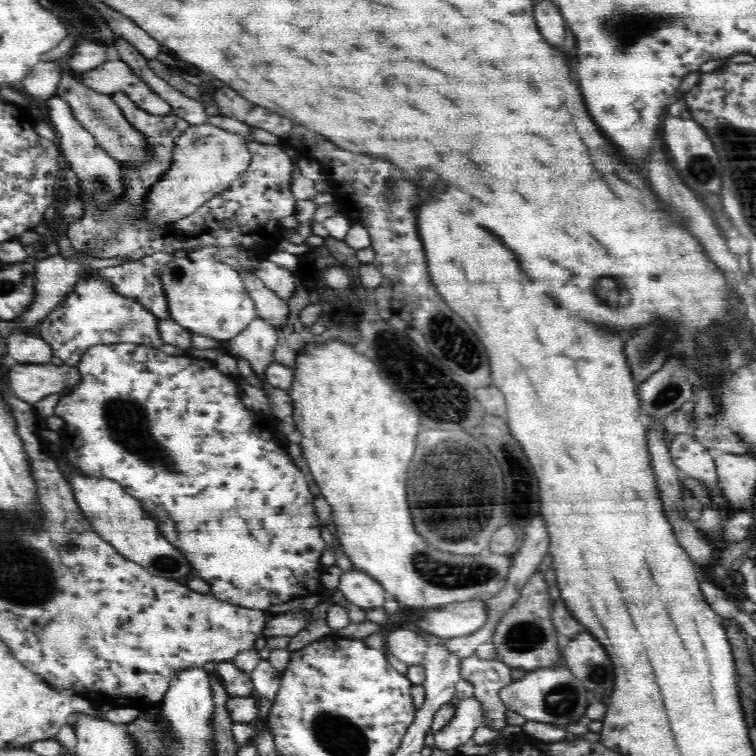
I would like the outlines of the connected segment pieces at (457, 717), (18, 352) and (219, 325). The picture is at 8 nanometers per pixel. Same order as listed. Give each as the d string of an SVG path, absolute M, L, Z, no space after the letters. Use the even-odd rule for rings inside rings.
M473 696L460 700L455 708L454 718L442 730L434 732L436 742L433 746L440 750L458 749L472 739L478 726L489 728L489 720L483 715L481 702Z
M24 332L12 333L4 339L8 358L12 363L43 365L52 358L52 347L42 337L28 336Z
M175 257L161 267L160 279L169 302L170 319L192 330L192 333L216 340L230 340L257 317L255 302L246 291L241 274L233 266L215 258L194 262L188 257Z

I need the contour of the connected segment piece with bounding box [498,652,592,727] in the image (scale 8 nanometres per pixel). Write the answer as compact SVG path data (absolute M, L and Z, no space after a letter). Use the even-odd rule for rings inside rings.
M560 652L561 656L560 663L553 667L534 669L523 678L502 687L498 694L506 705L506 710L514 710L527 720L554 724L558 727L565 727L568 724L581 721L586 708L592 702L592 698L581 682L572 674L572 671L564 664L562 652Z

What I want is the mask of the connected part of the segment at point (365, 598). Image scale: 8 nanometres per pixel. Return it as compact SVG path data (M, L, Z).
M352 566L339 578L339 590L350 604L368 611L384 607L386 591L369 574Z

